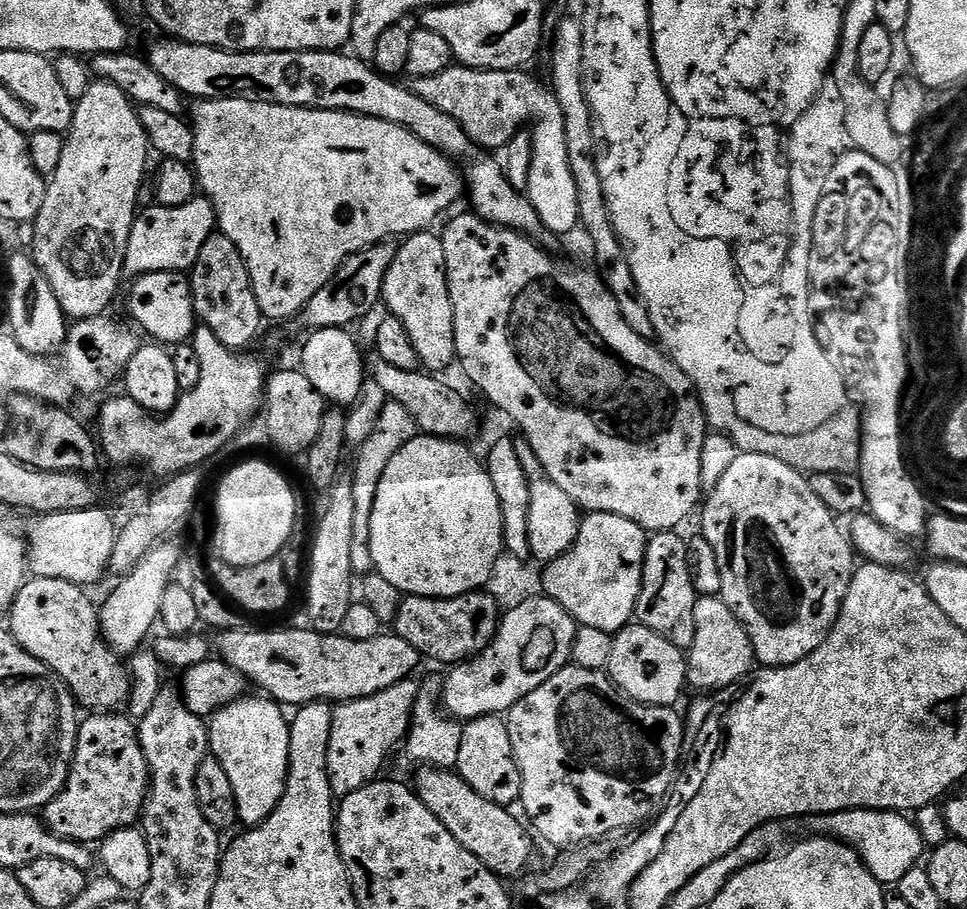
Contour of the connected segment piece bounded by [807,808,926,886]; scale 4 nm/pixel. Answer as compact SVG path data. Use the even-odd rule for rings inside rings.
M855 808L845 812L831 812L828 816L813 816L807 824L809 833L839 840L841 844L850 844L862 858L866 870L870 870L876 881L885 886L897 884L911 868L921 863L926 852L915 823L907 815L898 812Z

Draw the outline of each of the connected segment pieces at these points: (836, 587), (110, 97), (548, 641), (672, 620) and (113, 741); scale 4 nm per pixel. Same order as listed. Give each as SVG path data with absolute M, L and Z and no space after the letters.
M741 451L734 458L734 462L730 462L730 470L726 470L726 474L722 474L722 478L713 486L707 493L706 499L702 504L702 512L704 508L704 528L702 528L702 535L706 538L706 542L710 542L710 546L714 546L714 558L718 558L718 574L720 575L720 591L718 593L719 599L723 600L724 604L730 610L730 614L734 614L734 618L740 620L740 624L746 630L746 634L750 638L752 643L752 654L757 661L761 660L761 665L764 668L785 668L791 664L797 664L799 660L804 660L814 650L818 650L822 646L822 642L827 638L828 633L832 631L832 626L836 622L837 616L840 615L840 606L844 602L844 596L848 593L848 583L852 580L852 574L854 571L854 563L852 564L852 556L854 558L854 548L850 543L849 537L846 535L845 529L839 528L837 517L826 506L822 506L822 501L814 495L814 490L810 490L810 482L808 476L805 473L798 471L794 466L790 466L786 462L782 462L778 458L774 458L770 454L762 454L761 452L746 452Z
M105 80L93 82L86 90L86 94L82 94L82 98L75 101L72 109L72 124L68 128L63 140L64 149L60 152L60 161L57 162L52 176L50 172L46 198L42 202L42 210L36 215L34 221L36 229L34 230L34 242L30 247L30 255L42 270L42 274L46 274L46 282L50 282L50 290L54 290L54 298L58 298L65 317L71 318L73 321L89 320L91 316L102 316L109 311L107 308L111 306L112 299L115 298L116 291L120 288L120 280L122 281L124 276L126 242L130 242L130 230L138 215L136 199L140 196L140 186L144 182L144 171L148 168L150 145L146 138L146 130L142 130L142 122L140 121L137 105L133 104L132 99L126 94L122 94L122 90L118 86L114 86Z
M543 594L536 595L524 602L522 606L505 611L500 626L496 629L496 636L490 641L488 647L471 660L463 660L455 665L449 671L452 673L448 677L443 677L443 711L460 722L508 713L519 700L526 698L526 694L538 690L538 686L554 678L558 670L569 667L577 627L576 619L566 609Z
M679 531L658 532L648 536L648 549L644 555L642 586L636 603L635 623L654 630L666 642L681 650L691 648L694 642L694 606L698 593L692 584L688 568L688 546Z
M92 714L85 724L83 721L77 727L76 753L68 771L68 781L64 783L62 791L42 809L42 819L55 836L92 846L119 828L133 827L141 819L150 783L148 763L140 745L137 725L127 715L116 715L120 714Z

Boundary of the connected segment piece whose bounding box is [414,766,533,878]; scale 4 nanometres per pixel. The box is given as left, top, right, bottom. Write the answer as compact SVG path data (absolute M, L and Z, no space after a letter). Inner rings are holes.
M429 766L419 770L414 791L426 810L430 810L430 814L434 814L434 818L438 818L438 822L442 822L442 826L446 826L446 830L450 830L450 834L454 834L454 838L458 838L458 842L466 846L466 850L470 850L470 854L481 860L495 876L516 876L531 862L533 837L523 823L520 825L508 813L511 811L505 805L482 798L482 794L475 792L455 771Z

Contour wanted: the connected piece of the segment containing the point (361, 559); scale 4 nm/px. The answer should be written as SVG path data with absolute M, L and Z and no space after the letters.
M387 401L380 418L371 434L364 444L357 449L356 464L354 472L350 474L352 481L351 489L354 499L353 539L350 542L350 564L355 575L364 576L373 571L372 555L370 554L370 514L373 512L376 488L381 480L381 474L394 456L406 444L418 434L413 416L409 414L404 406Z

